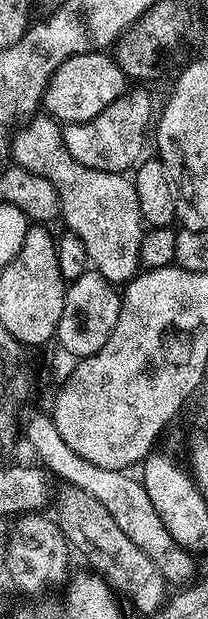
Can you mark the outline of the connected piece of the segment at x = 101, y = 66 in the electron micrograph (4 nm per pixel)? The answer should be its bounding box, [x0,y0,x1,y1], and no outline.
[42,51,126,125]

